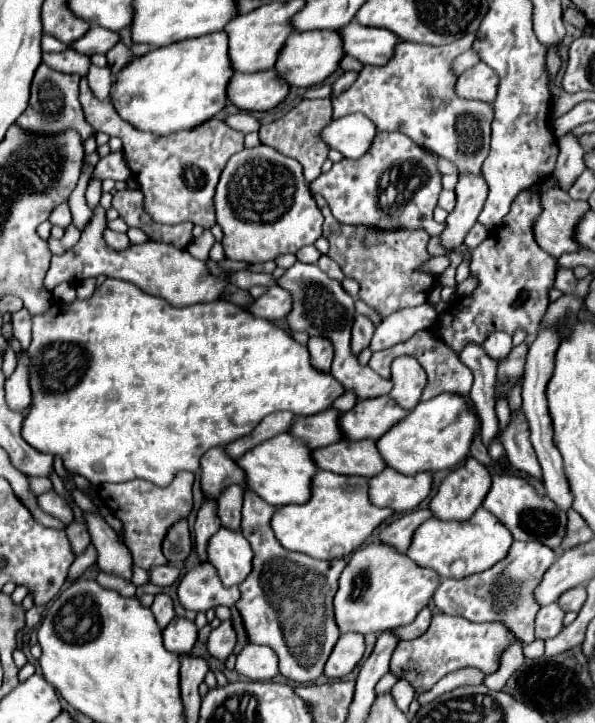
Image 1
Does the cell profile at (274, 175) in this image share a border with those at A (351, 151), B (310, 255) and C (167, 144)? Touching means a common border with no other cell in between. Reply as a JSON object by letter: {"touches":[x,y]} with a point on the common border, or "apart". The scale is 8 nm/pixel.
{"A":"apart","B":{"touches":[303,247]},"C":{"touches":[218,182]}}

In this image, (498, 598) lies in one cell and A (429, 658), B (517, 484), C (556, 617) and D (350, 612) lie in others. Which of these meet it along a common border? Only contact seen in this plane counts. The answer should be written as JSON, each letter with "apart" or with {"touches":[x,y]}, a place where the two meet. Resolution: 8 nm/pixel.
{"A":{"touches":[482,622]},"B":{"touches":[540,543]},"C":{"touches":[534,623]},"D":{"touches":[436,589]}}

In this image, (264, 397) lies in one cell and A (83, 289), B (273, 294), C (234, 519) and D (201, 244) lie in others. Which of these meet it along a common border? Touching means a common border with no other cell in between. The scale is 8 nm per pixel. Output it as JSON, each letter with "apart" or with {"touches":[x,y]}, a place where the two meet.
{"A":{"touches":[89,297]},"B":{"touches":[259,317]},"C":"apart","D":"apart"}

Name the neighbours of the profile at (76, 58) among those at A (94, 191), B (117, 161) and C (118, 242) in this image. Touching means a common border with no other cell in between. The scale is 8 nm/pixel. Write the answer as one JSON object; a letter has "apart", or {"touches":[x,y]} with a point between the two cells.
{"A":"apart","B":"apart","C":"apart"}

